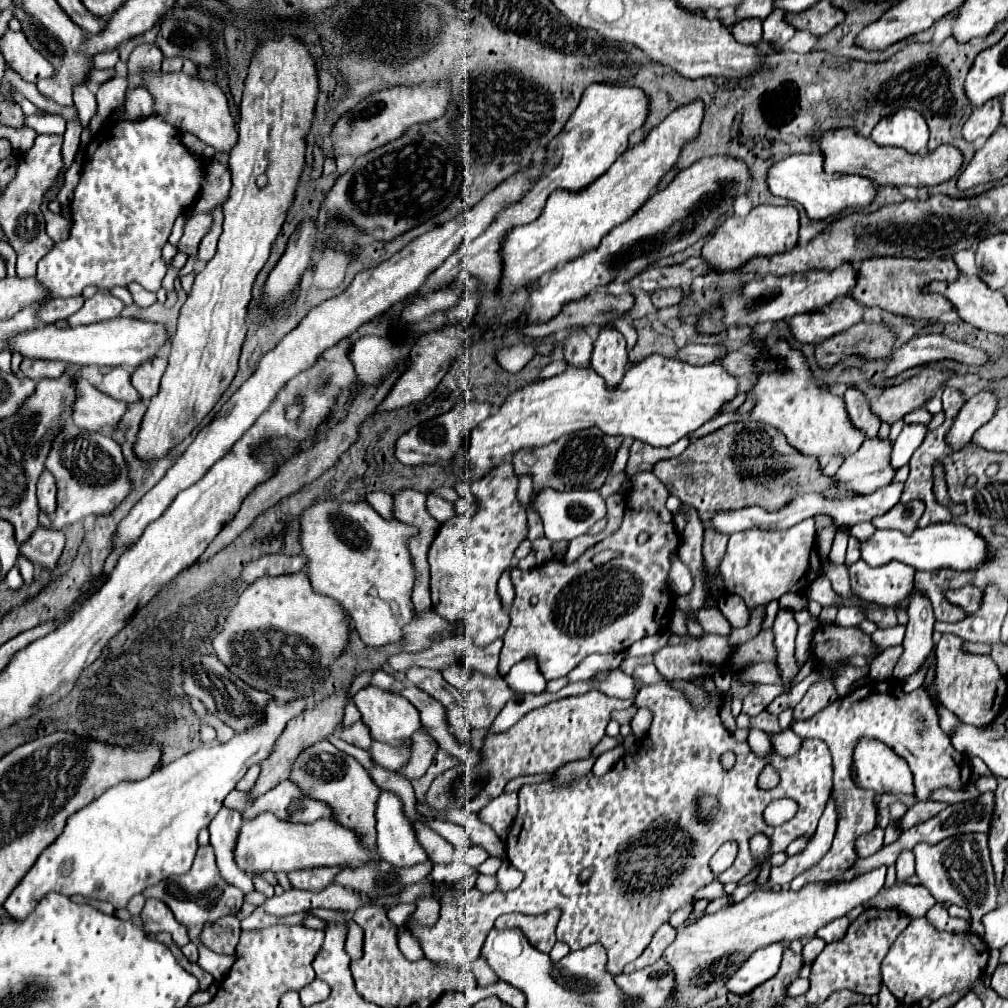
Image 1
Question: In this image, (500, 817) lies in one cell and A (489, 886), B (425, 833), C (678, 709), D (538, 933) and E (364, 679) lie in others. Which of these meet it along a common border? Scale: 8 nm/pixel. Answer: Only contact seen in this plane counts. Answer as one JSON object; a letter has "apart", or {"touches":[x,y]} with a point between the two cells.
{"A":"apart","B":"apart","C":{"touches":[514,817]},"D":"apart","E":"apart"}

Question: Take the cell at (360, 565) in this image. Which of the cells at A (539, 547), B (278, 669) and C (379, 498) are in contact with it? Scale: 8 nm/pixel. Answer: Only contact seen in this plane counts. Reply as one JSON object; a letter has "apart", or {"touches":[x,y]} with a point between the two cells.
{"A":"apart","B":{"touches":[326,596]},"C":{"touches":[376,511]}}

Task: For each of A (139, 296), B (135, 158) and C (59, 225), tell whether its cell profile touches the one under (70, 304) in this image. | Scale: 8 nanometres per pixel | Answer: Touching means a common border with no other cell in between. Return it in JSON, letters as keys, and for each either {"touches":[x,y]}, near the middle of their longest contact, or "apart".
{"A":"apart","B":{"touches":[62,297]},"C":"apart"}

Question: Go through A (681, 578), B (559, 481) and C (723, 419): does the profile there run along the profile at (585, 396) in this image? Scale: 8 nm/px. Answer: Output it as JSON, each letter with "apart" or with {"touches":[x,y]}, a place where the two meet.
{"A":"apart","B":{"touches":[570,433]},"C":{"touches":[702,424]}}

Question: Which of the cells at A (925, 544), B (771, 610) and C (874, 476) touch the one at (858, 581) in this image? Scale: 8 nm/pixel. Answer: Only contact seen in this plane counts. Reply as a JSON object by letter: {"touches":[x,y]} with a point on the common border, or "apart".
{"A":{"touches":[887,563]},"B":"apart","C":"apart"}

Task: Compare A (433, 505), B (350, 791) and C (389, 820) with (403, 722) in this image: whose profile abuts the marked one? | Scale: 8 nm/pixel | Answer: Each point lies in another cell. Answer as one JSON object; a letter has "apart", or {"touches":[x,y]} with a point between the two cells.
{"A":"apart","B":"apart","C":"apart"}

